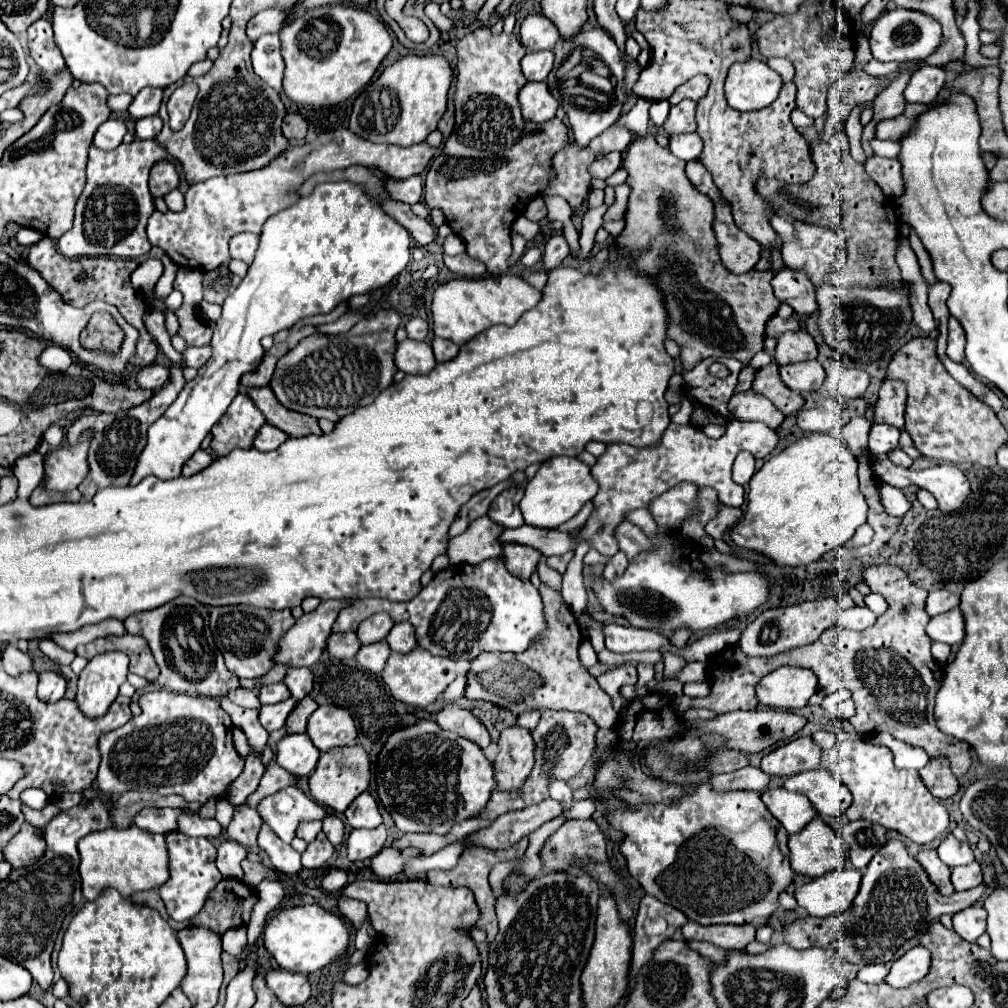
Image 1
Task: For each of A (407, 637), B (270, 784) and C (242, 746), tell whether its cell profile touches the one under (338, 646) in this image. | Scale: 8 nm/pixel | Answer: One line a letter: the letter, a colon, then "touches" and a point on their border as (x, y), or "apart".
A: apart
B: apart
C: apart

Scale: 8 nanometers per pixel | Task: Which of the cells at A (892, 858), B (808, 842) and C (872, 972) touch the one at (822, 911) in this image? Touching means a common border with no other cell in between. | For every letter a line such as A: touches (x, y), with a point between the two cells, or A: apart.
A: touches (842, 911)
B: touches (815, 877)
C: apart

